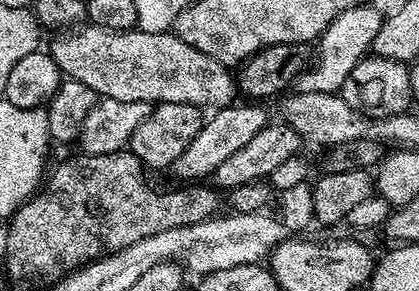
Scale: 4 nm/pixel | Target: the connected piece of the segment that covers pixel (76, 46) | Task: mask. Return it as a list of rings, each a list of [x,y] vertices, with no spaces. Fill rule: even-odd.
[[[86,23],[55,37],[48,52],[60,73],[92,87],[99,98],[120,99],[120,103],[192,103],[199,107],[235,104],[235,74],[204,51],[188,47],[173,31],[149,33],[135,27],[117,33]]]

